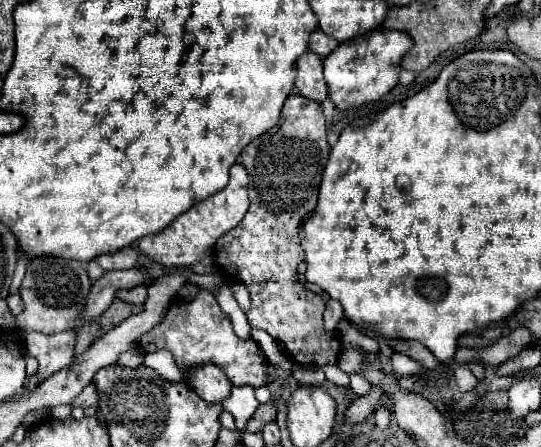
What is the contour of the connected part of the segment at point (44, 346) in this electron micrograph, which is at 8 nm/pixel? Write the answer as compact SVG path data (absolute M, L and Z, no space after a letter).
M67 329L53 335L29 333L25 335L27 351L39 361L37 377L39 381L47 379L51 373L73 363L73 347L77 341L77 329Z

